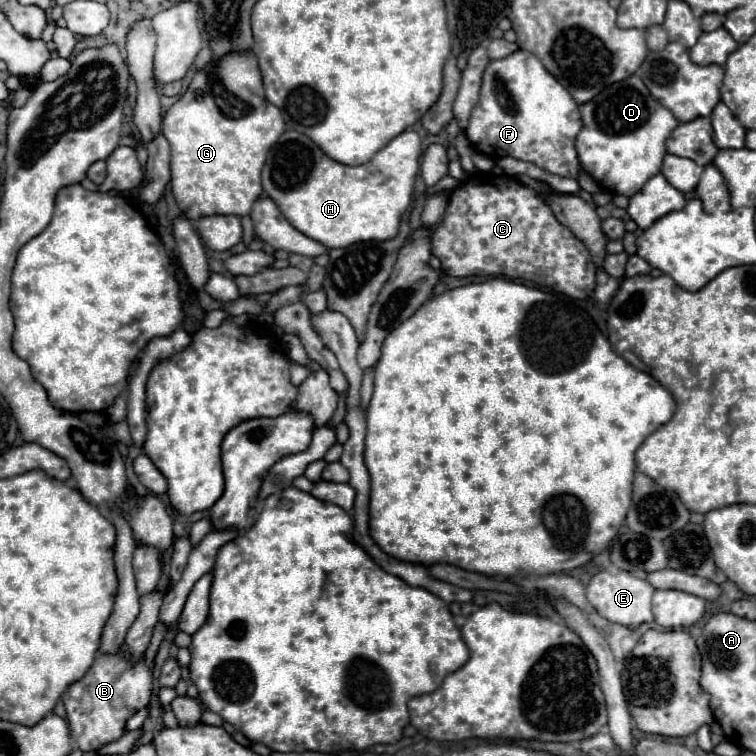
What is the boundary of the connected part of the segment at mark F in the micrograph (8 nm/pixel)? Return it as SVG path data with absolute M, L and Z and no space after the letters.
M519 49L511 53L511 57L487 65L481 97L471 111L465 133L473 147L483 155L493 159L521 159L547 173L575 179L581 169L575 153L575 137L581 127L579 107L567 89L547 73L533 53Z

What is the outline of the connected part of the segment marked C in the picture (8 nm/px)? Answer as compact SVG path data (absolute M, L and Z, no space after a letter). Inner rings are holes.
M475 173L449 193L449 205L441 225L431 237L431 253L441 261L441 269L451 277L471 275L495 275L523 281L537 281L539 287L549 287L559 293L567 293L575 299L587 299L595 291L597 267L583 241L579 241L565 225L561 225L543 199L527 185L521 185L513 177Z

